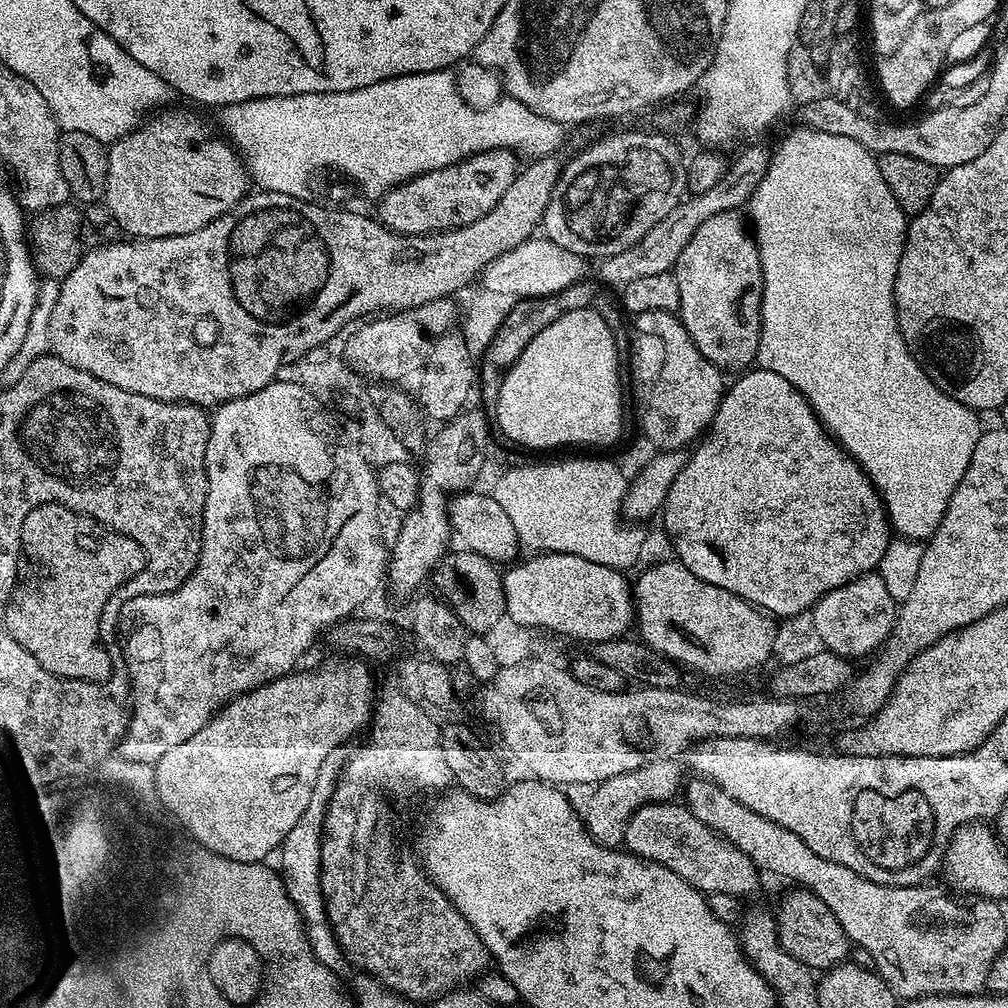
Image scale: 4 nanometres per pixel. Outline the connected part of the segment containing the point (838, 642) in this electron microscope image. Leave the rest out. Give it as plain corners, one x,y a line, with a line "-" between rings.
868,573
823,596
810,612
811,629
825,651
849,660
869,657
892,632
898,611
881,576

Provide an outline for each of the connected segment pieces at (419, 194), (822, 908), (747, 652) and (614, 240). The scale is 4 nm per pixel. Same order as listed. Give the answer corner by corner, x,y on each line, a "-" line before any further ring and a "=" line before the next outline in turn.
495,148
489,152
477,152
459,164
452,164
448,168
439,168
433,172
427,172
421,176
415,176
412,180
400,184
396,188
379,197
380,213
378,219
390,230
394,230
403,236
426,236
429,232
448,232
452,228
470,226
470,222
478,222
494,206
498,206
498,198
510,190
518,171
517,157
511,148
=
796,886
793,889
781,898
780,909
774,913
776,939
780,941
780,947
813,970
827,970
845,963
849,959
850,941
846,930
842,930
842,922
834,918
830,906
826,906
822,898
807,888
=
671,559
646,569
637,580
634,580
634,624
637,629
640,627
639,639
651,646
658,654
662,654
667,660
672,660
675,664
680,665
681,669
688,671
689,668
690,671
701,672
704,676
744,676
747,672
754,671
759,664
766,663
776,648
777,621
752,604
747,604
742,598
730,594
730,590
722,590
710,582
702,582
702,578
698,578
698,574
690,574
688,567
680,563
679,559
=
616,132
613,136
606,136
602,140
596,141
590,145
589,148
584,148
572,161
565,163
560,170
560,177
552,191
550,202
544,211
544,218
542,221
542,232
545,232
552,244
562,250
570,250
570,254
578,254
585,258
591,256
598,256
597,258
607,258
610,256
622,254
623,251
629,250
636,242
641,242
654,226
661,222
662,218
669,214
670,210
674,210
676,206
686,196
687,189
687,170
686,170
686,156
680,153
680,148
672,140
667,140
664,136
659,136
656,132

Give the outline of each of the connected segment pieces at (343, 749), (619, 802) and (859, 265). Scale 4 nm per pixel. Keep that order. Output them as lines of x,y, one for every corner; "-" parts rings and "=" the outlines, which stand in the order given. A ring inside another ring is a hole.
340,745
330,750
321,763
318,770
317,781
314,782
313,793
310,796
306,812
302,814
296,826
281,844
278,857
280,864
278,868
286,886
287,893
295,902
300,916
304,919
304,928
307,930
307,937
310,938
311,949
315,957
332,972
344,973
348,968
344,952
337,942
337,938
330,926
329,916
326,914
325,898
321,886
321,836
324,833
325,814
329,808
330,798
334,796
334,788
337,785
337,778
349,761
351,749
347,745
=
668,757
666,759
654,759
644,763
638,770
624,771
616,774
602,783
595,785
591,791
592,796
588,800
584,810
585,827
595,840
608,847
621,847
624,843
626,826
634,812
648,803
667,803
683,787
684,777
679,761
=
805,126
797,127
777,148
775,146
765,176
754,189
746,205
746,212
750,217
750,228
754,233
756,249
760,255
760,269
764,275
756,364
774,374
782,374
786,382
793,384
806,398
806,402
814,410
814,414
824,425
828,435
853,460
860,463
860,469
872,479
872,485
880,493
880,501
883,502
884,511
888,514
891,531
905,540
926,542
932,537
934,530
938,530
946,514
946,506
958,482
962,482
962,474
966,474
966,466
970,466
974,446
978,446
982,435
980,420
976,417
979,415
977,415
977,409
968,408
962,402
950,398
950,394
943,392
928,377
926,370
916,361
900,333
894,302
894,282
898,274
898,262
902,258
904,240
908,237
910,220
904,215
898,202
894,202
894,194
890,194
890,186
886,186
885,180
882,179
879,159
866,146
860,145
852,138
819,133
818,130

